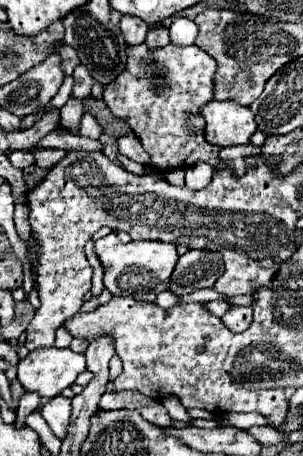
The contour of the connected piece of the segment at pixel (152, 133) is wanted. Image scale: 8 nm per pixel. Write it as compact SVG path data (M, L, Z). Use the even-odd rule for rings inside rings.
M168 45L160 51L148 51L148 47L128 47L128 63L124 75L104 87L104 103L110 111L124 119L136 137L144 143L144 151L152 157L152 167L170 171L176 167L192 167L198 161L206 161L216 167L220 147L212 147L204 139L202 105L212 99L212 77L216 73L216 61L196 45L180 47Z

